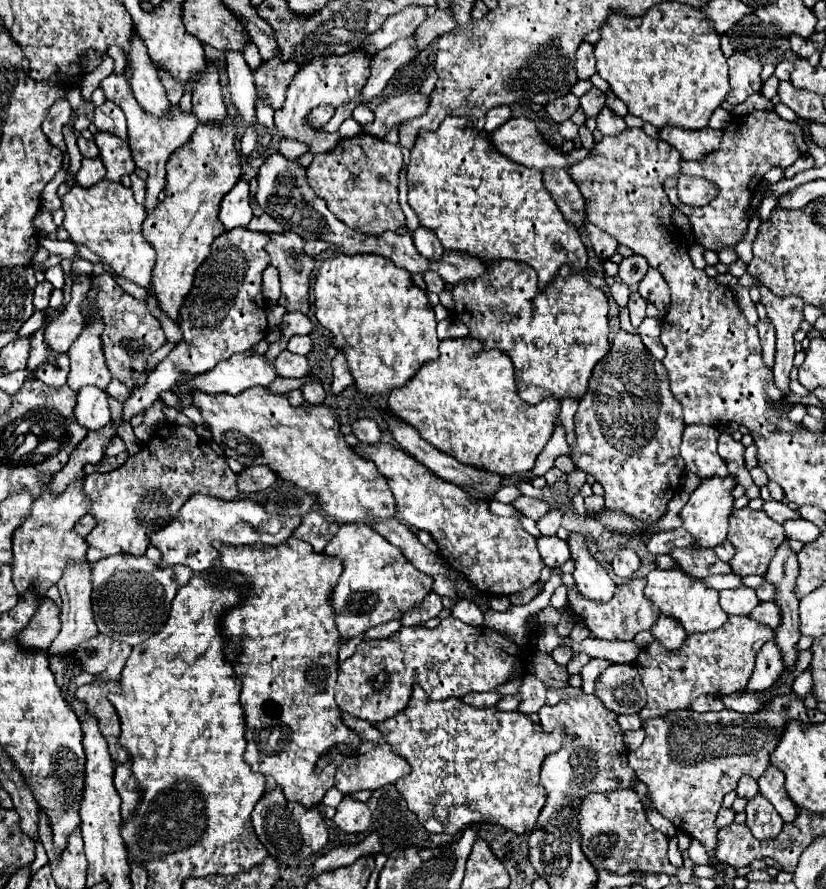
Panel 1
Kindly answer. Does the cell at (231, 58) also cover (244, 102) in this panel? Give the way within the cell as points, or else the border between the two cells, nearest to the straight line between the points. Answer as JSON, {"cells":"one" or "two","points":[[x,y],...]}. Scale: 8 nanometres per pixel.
{"cells":"one","points":[[241,80]]}

